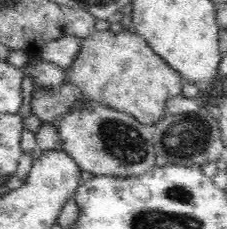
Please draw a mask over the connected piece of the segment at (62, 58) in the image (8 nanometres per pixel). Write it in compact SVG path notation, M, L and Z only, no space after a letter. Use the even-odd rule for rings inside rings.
M62 35L60 38L46 42L40 49L39 55L44 62L50 62L62 69L69 68L80 51L82 37Z

